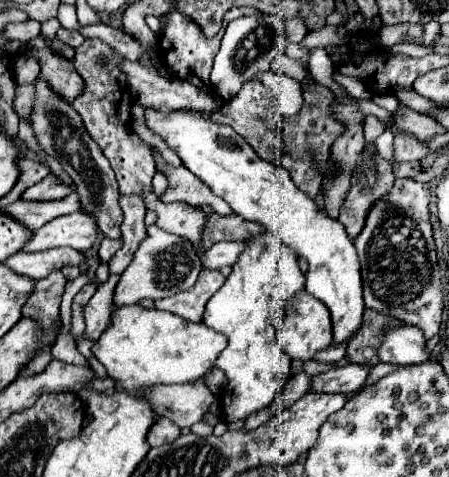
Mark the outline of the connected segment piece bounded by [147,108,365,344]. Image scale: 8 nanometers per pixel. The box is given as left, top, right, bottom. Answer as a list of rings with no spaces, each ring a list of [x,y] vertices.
[[[147,108],[147,126],[163,136],[181,162],[201,178],[213,194],[223,198],[235,214],[263,224],[269,232],[279,236],[285,246],[293,248],[297,256],[309,262],[307,292],[329,308],[333,320],[333,342],[349,340],[361,326],[365,304],[359,258],[353,240],[345,236],[345,228],[341,228],[339,220],[331,218],[313,198],[301,192],[285,168],[257,158],[245,138],[229,126],[213,124],[207,116],[191,110],[173,110],[165,116],[155,108]]]

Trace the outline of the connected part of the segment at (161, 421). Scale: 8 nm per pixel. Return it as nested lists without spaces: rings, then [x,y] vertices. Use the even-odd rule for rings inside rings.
[[[157,418],[157,422],[151,426],[149,434],[147,434],[147,442],[153,446],[153,448],[159,448],[161,444],[167,444],[167,442],[173,442],[177,436],[181,434],[181,428],[165,418]]]

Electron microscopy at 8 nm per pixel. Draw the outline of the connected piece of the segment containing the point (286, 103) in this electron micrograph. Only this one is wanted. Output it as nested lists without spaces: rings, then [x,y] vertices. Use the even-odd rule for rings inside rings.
[[[271,71],[259,72],[255,76],[257,78],[269,89],[272,106],[283,116],[295,116],[303,108],[303,90],[299,80],[276,75]]]

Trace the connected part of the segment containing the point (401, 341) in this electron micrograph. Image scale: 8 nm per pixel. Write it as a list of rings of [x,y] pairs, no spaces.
[[[401,326],[385,334],[385,342],[379,348],[381,362],[411,366],[429,360],[427,340],[417,326]]]

